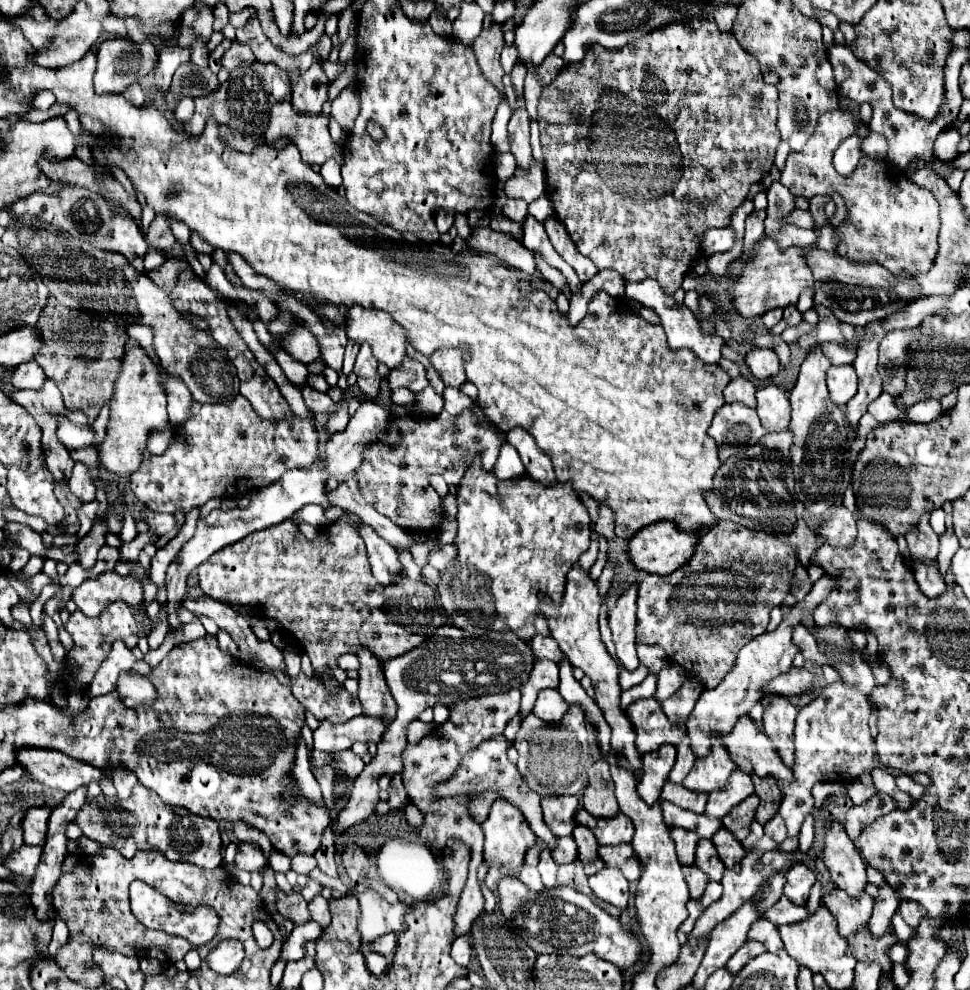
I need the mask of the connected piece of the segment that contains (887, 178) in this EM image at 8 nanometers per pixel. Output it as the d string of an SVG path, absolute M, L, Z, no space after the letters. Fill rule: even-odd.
M848 109L822 113L814 135L804 149L788 155L780 183L788 187L794 197L804 197L808 201L816 195L832 197L834 193L844 199L848 217L836 227L838 255L860 263L880 263L890 273L926 273L938 255L940 207L934 201L934 195L912 183L904 169L892 167L890 161L874 161L864 151L854 173L848 177L840 175L832 165L834 149L838 149L850 135L866 139L870 129Z

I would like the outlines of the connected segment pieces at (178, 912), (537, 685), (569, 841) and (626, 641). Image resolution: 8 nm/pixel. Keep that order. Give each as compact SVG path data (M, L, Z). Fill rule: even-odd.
M134 881L130 885L130 901L132 901L132 913L134 917L150 927L150 929L160 929L168 935L174 935L174 937L184 937L186 941L190 941L192 945L204 945L204 943L210 943L216 935L216 929L218 929L218 917L216 913L212 913L212 909L208 907L200 907L200 909L182 909L178 907L176 903L168 901L162 893L156 891L156 889L150 889L146 887L144 883L140 881Z
M534 659L534 669L528 677L528 681L524 681L520 685L520 693L522 693L522 707L520 713L528 715L534 707L534 701L538 697L538 693L542 689L558 689L558 665L554 661L546 661L546 659Z
M562 837L562 839L558 839L558 847L552 851L552 855L558 865L572 863L578 859L578 845L572 837Z
M628 587L622 597L618 597L616 607L610 613L610 629L616 645L616 657L624 669L634 671L638 667L636 657L636 591L638 587Z

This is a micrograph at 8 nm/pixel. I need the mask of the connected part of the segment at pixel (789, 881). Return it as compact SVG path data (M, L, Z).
M796 863L794 867L790 867L790 869L786 871L784 895L786 895L794 905L806 905L808 895L810 895L810 889L812 889L814 883L816 883L814 873L812 873L806 865Z

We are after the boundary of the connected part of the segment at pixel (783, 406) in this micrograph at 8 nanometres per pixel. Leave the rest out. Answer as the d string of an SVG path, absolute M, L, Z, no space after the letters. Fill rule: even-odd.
M762 387L756 393L758 399L758 417L762 425L768 429L768 433L780 433L786 431L790 421L790 405L788 395L778 387Z

